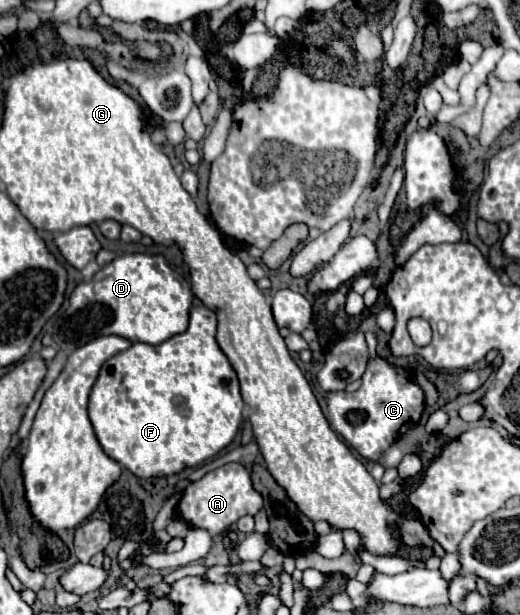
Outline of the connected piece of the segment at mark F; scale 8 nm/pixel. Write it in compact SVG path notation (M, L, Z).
M197 305L197 307L191 307L189 311L189 327L185 333L179 333L159 345L149 345L149 343L133 343L127 351L121 351L117 353L115 357L111 357L99 371L99 377L91 389L91 395L89 395L89 419L93 423L93 429L97 433L97 439L103 447L103 451L115 459L117 463L121 463L123 467L127 467L133 475L137 477L167 477L167 475L175 475L175 473L181 473L183 469L189 469L189 467L197 467L201 463L205 463L207 459L215 457L219 451L223 451L231 441L233 437L237 435L239 431L239 425L241 425L241 419L243 419L243 409L245 403L243 403L243 397L241 397L241 391L239 391L239 381L237 381L237 373L233 371L231 363L227 361L225 353L221 351L221 347L217 345L215 341L215 327L217 327L217 321L215 321L215 313L203 305Z

